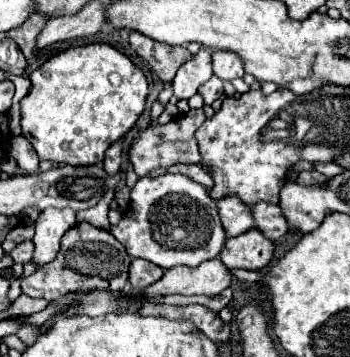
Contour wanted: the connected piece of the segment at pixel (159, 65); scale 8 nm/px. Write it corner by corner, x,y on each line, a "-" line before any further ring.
130,33
130,47
150,63
150,67
162,83
170,83
176,71
182,67
182,63
186,63
192,57
186,47
158,45
158,41
150,41
140,33

